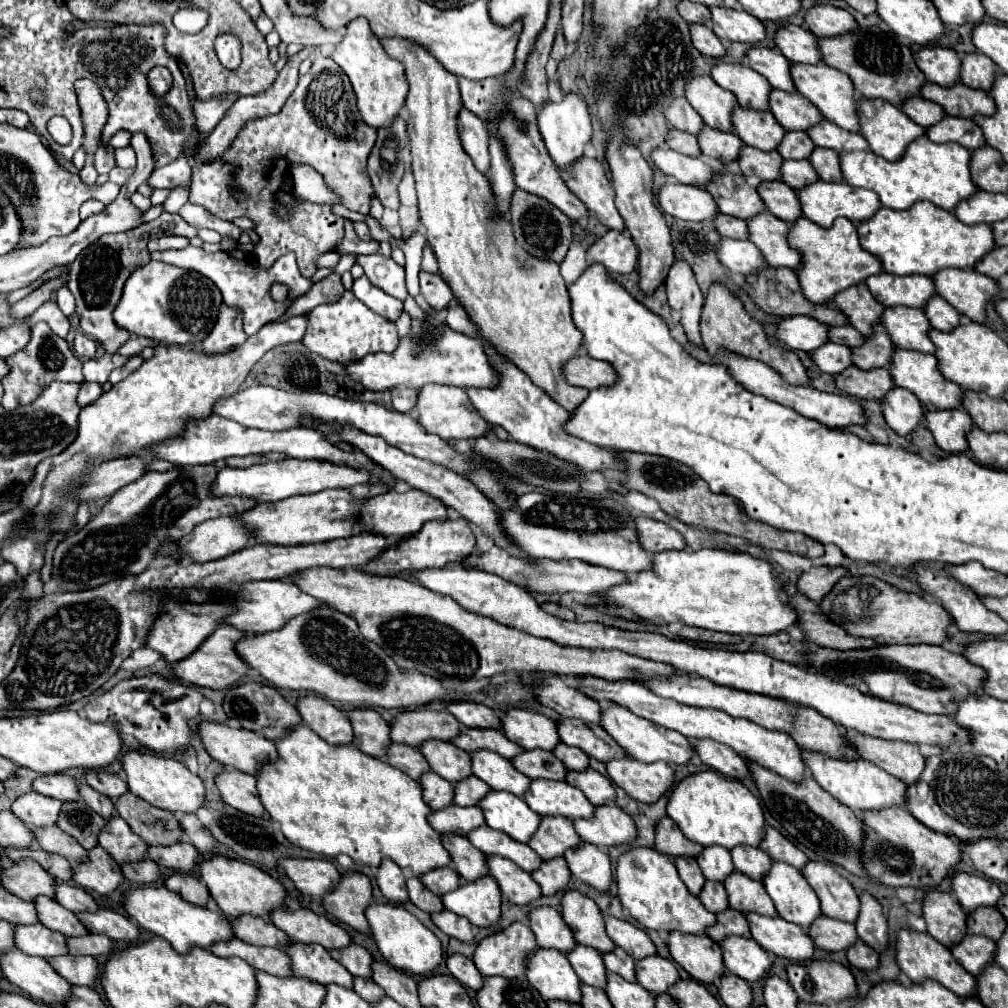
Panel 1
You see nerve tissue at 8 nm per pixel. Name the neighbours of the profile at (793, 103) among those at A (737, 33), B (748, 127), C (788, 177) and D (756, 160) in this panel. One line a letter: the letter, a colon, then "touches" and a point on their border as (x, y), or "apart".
A: apart
B: touches (775, 120)
C: apart
D: apart

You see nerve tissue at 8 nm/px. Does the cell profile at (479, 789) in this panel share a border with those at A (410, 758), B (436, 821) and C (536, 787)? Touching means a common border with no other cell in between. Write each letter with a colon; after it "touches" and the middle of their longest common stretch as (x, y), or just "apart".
A: apart
B: touches (464, 806)
C: apart

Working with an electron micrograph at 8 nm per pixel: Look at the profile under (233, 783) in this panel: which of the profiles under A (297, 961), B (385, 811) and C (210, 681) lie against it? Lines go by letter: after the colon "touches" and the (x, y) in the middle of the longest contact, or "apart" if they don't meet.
A: apart
B: touches (259, 796)
C: apart

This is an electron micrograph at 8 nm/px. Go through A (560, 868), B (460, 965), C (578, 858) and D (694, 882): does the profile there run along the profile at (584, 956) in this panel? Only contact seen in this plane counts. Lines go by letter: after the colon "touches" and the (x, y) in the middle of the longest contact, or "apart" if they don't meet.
A: apart
B: apart
C: apart
D: apart

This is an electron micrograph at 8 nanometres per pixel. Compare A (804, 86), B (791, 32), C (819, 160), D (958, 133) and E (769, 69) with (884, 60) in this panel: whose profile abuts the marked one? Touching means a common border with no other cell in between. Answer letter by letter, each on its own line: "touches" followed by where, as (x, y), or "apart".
A: touches (843, 73)
B: touches (818, 49)
C: apart
D: apart
E: apart

